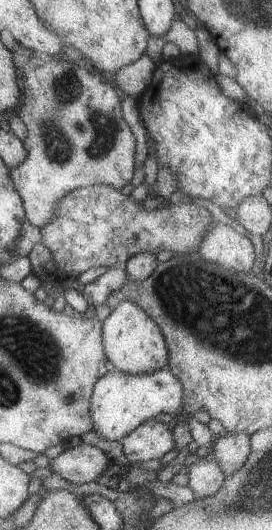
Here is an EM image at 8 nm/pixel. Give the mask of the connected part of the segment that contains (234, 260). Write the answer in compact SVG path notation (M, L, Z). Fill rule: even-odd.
M215 220L210 224L210 230L206 230L198 251L203 260L236 272L248 272L255 260L250 238Z

